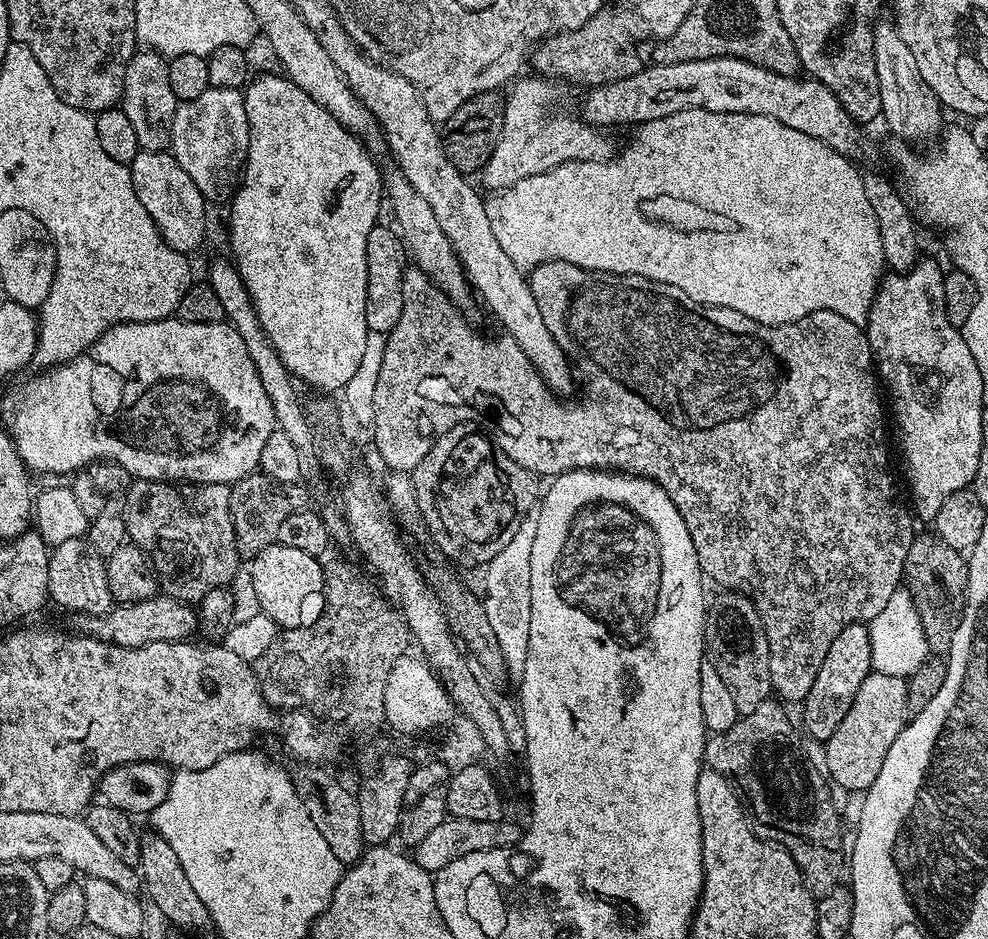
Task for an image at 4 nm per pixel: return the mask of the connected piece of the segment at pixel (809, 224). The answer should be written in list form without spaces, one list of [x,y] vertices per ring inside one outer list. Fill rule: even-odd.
[[[691,108],[641,124],[633,132],[636,133],[632,141],[609,159],[571,160],[549,172],[522,178],[522,182],[487,197],[486,214],[490,218],[494,238],[498,238],[502,250],[510,254],[515,264],[519,264],[521,269],[531,270],[548,260],[561,260],[592,272],[617,272],[619,276],[650,278],[654,282],[678,286],[678,290],[690,294],[694,302],[738,310],[738,314],[746,314],[746,318],[754,318],[754,322],[759,324],[789,324],[798,318],[806,318],[806,314],[814,314],[814,310],[834,310],[834,314],[842,314],[842,318],[850,318],[850,322],[867,325],[868,311],[886,272],[886,261],[882,254],[882,238],[878,234],[878,218],[874,218],[874,209],[866,199],[861,169],[856,169],[849,157],[818,142],[818,138],[810,138],[810,134],[790,130],[790,126],[782,126],[782,122],[762,114],[730,114]]]

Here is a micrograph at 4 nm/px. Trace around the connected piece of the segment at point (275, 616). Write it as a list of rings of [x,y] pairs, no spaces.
[[[274,543],[256,555],[250,569],[260,610],[276,623],[277,629],[309,628],[318,622],[324,613],[324,570],[317,557]]]

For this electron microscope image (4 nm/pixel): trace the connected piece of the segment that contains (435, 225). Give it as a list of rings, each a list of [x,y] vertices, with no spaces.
[[[394,170],[389,177],[384,180],[384,190],[387,196],[394,200],[396,211],[397,229],[400,237],[409,249],[411,259],[415,267],[420,268],[431,280],[439,286],[452,303],[461,309],[468,309],[474,292],[471,283],[464,271],[464,267],[453,250],[449,239],[446,238],[445,231],[442,230],[438,218],[431,209],[430,204],[413,188],[413,184],[405,178],[404,174]]]

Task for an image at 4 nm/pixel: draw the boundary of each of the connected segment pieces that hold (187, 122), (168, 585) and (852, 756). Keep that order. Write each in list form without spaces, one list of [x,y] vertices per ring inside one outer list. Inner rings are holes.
[[[207,88],[198,98],[177,103],[170,153],[190,174],[206,201],[228,202],[236,195],[249,146],[250,126],[241,89]]]
[[[133,479],[124,504],[128,540],[148,555],[163,595],[185,602],[199,602],[206,594],[210,594],[210,590],[231,585],[236,572],[242,567],[230,514],[231,497],[232,489],[227,484]]]
[[[875,671],[869,672],[866,682],[858,686],[858,694],[854,694],[854,702],[846,718],[842,718],[838,730],[834,730],[834,734],[830,734],[823,745],[823,767],[837,789],[840,787],[848,792],[863,794],[872,785],[874,778],[878,778],[882,762],[886,762],[886,754],[890,754],[890,746],[894,746],[894,738],[898,738],[909,719],[907,689],[907,679]]]

